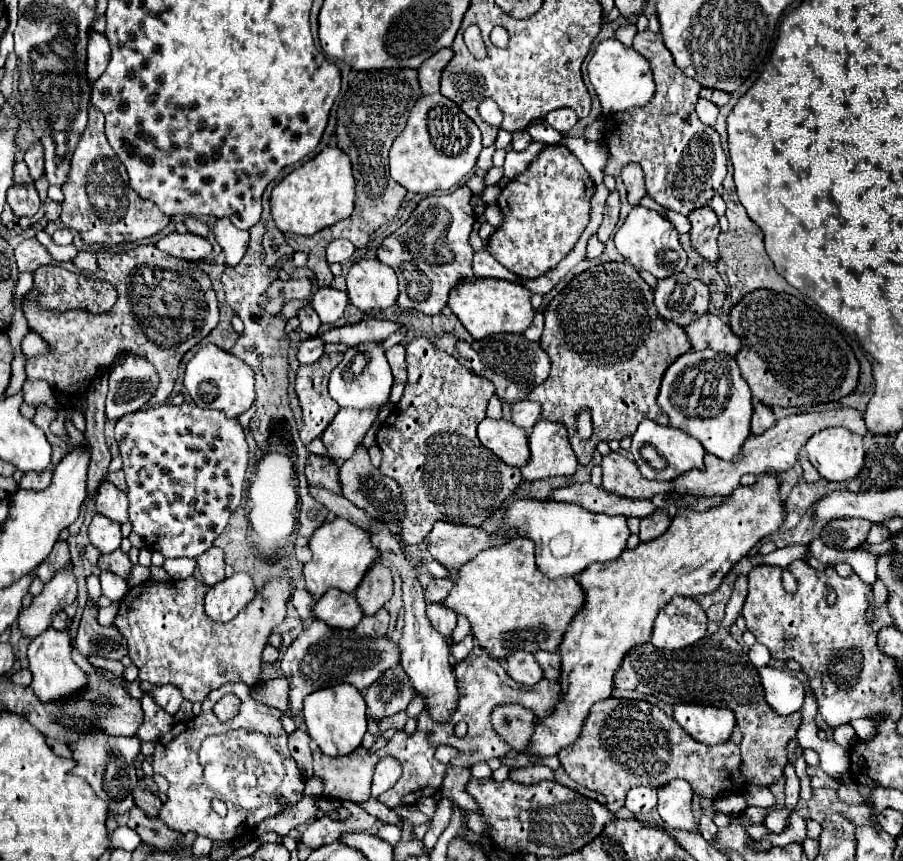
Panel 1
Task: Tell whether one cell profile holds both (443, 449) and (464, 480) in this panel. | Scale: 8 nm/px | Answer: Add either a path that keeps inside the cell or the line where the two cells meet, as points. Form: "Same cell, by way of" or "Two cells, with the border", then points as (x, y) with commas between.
Same cell, by way of (454, 461)

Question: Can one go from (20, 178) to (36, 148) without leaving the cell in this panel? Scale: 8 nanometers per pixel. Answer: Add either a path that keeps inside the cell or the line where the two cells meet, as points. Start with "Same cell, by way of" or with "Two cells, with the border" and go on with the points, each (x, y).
Two cells, with the border (24, 160), (24, 163), (26, 163), (26, 165), (28, 166), (29, 174), (32, 176), (32, 179), (35, 180)

